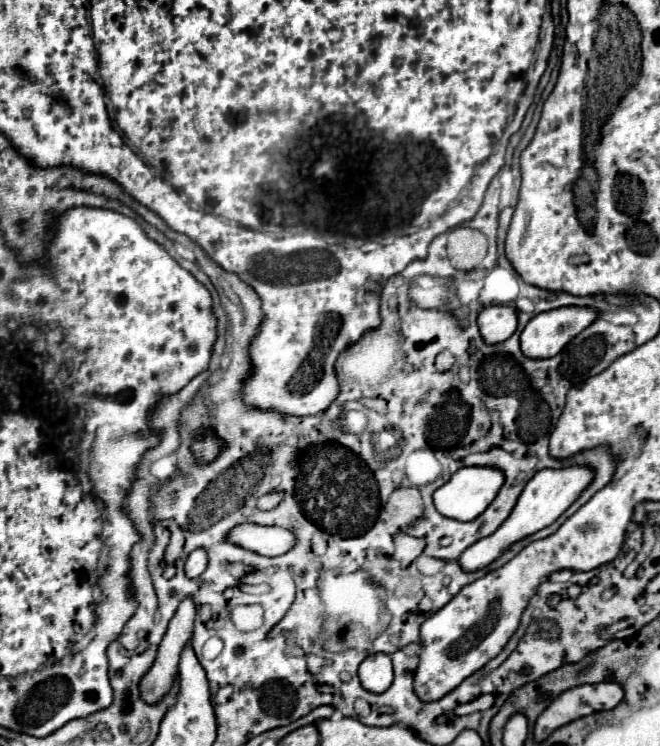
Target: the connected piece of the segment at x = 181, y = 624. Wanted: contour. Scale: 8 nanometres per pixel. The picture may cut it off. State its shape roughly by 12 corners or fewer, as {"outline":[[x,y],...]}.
{"outline":[[183,598],[139,682],[141,700],[157,704],[173,686],[191,640],[195,602]]}

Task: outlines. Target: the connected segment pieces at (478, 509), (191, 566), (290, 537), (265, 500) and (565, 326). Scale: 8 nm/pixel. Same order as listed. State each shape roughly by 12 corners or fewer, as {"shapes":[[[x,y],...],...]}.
{"shapes":[[[461,468],[433,502],[443,516],[475,520],[505,478],[497,468]],[[197,548],[185,562],[189,578],[207,568],[207,550]],[[239,524],[229,542],[261,556],[281,556],[295,534],[279,526]],[[269,492],[257,500],[259,510],[273,510],[285,492]],[[593,308],[537,314],[521,332],[527,358],[551,358],[589,326]]]}

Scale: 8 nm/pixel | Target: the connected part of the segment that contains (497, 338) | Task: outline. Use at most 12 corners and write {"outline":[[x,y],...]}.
{"outline":[[485,306],[477,316],[485,342],[505,342],[517,330],[511,306]]}

